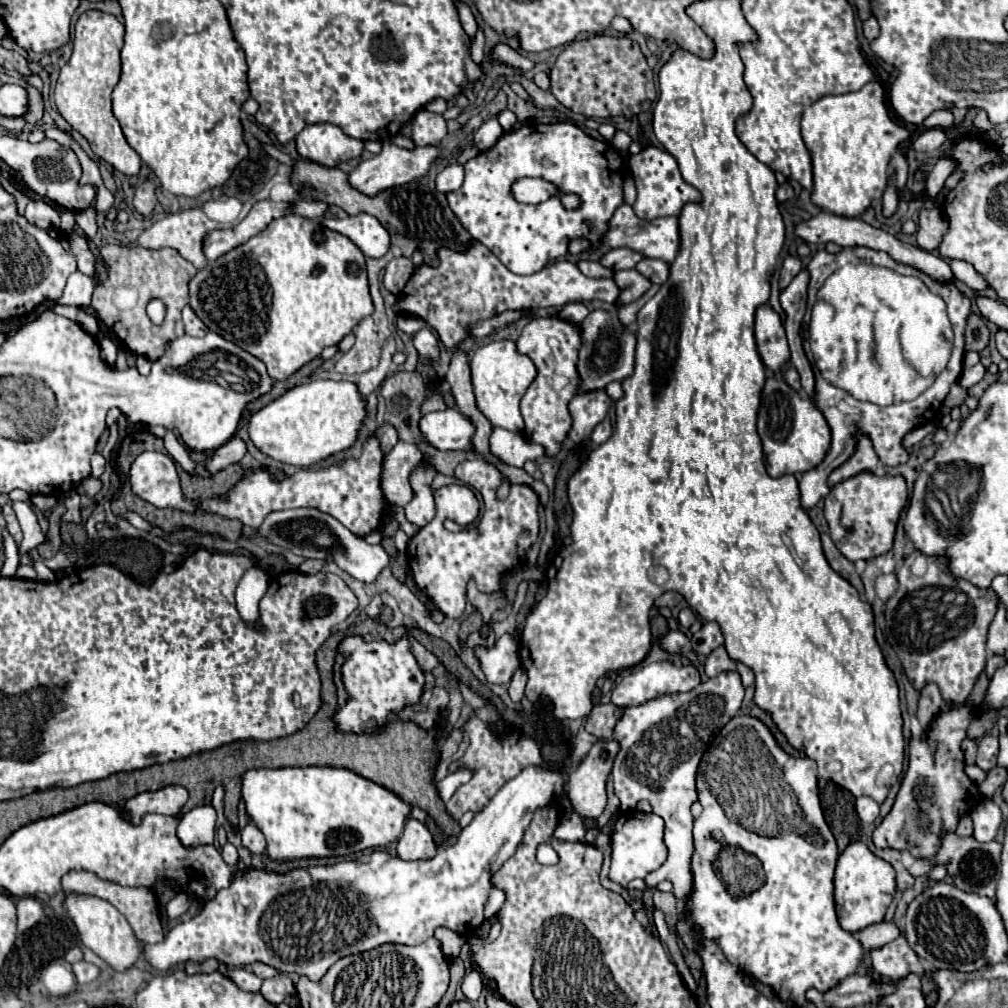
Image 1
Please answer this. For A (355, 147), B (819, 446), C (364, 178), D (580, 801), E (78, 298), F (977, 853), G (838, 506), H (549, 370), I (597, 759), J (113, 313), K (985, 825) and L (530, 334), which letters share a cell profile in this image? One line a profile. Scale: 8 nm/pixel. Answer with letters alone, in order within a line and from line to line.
A
B
C
D I
E
F
G
H L
J
K

